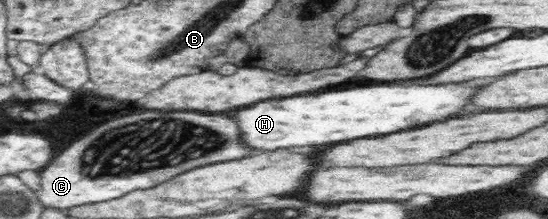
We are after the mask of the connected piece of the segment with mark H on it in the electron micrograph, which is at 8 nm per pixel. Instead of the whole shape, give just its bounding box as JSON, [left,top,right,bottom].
[230,85,472,151]

